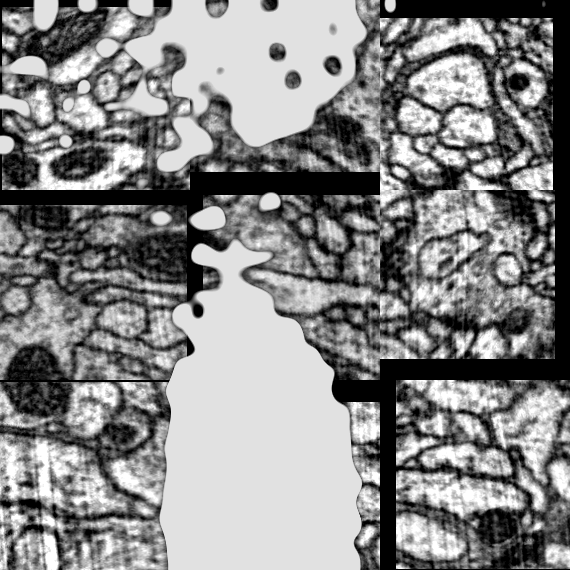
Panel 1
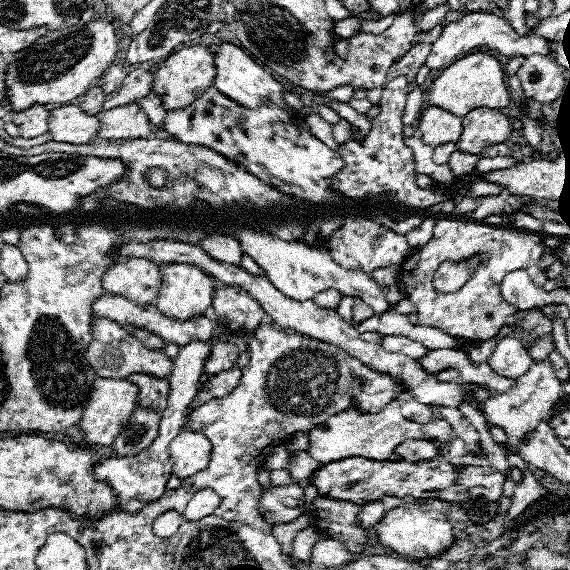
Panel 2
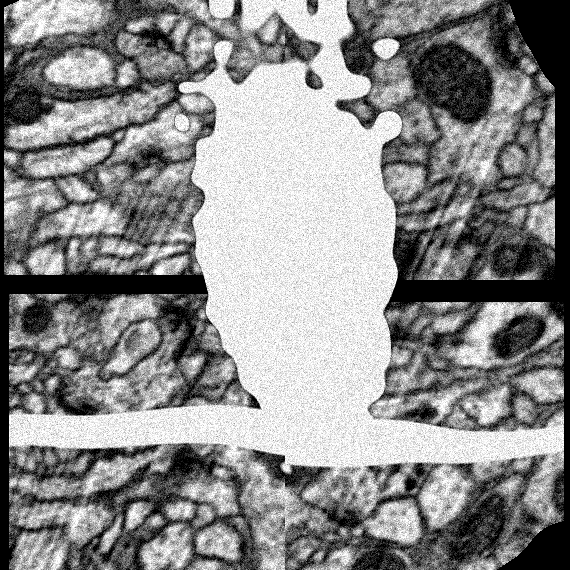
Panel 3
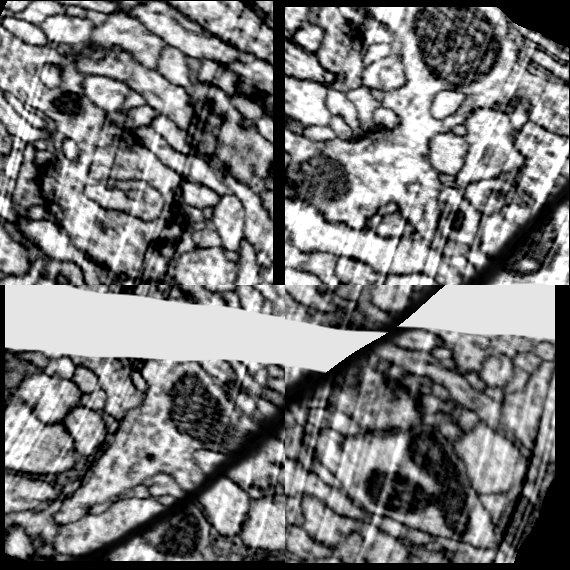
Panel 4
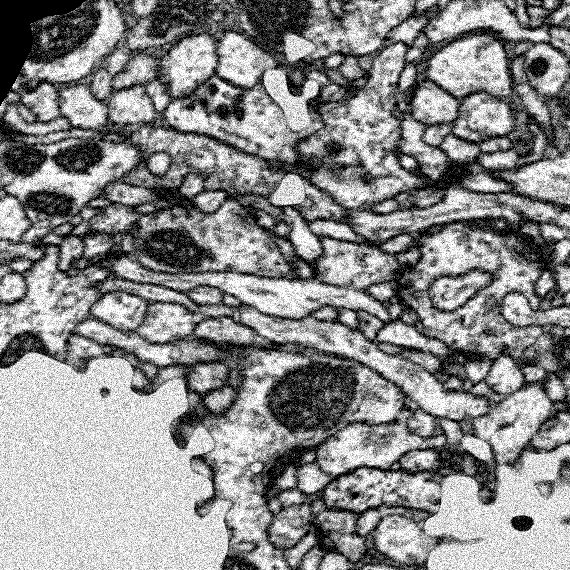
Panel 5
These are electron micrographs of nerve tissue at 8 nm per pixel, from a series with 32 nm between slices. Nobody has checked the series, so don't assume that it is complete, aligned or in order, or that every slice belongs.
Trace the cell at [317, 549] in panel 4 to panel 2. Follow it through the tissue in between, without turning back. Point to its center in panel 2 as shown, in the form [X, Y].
[136, 86]

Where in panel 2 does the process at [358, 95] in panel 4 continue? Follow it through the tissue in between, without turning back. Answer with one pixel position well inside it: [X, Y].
[280, 477]

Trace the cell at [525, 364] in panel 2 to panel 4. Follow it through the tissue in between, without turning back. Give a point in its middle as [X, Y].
[107, 93]

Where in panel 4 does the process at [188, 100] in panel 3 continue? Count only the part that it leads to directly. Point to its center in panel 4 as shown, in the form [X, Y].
[338, 103]

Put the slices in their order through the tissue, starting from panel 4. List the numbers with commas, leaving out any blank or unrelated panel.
4, 3, 1, 5, 2

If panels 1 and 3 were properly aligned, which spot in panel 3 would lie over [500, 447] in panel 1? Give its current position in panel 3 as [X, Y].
[43, 179]

